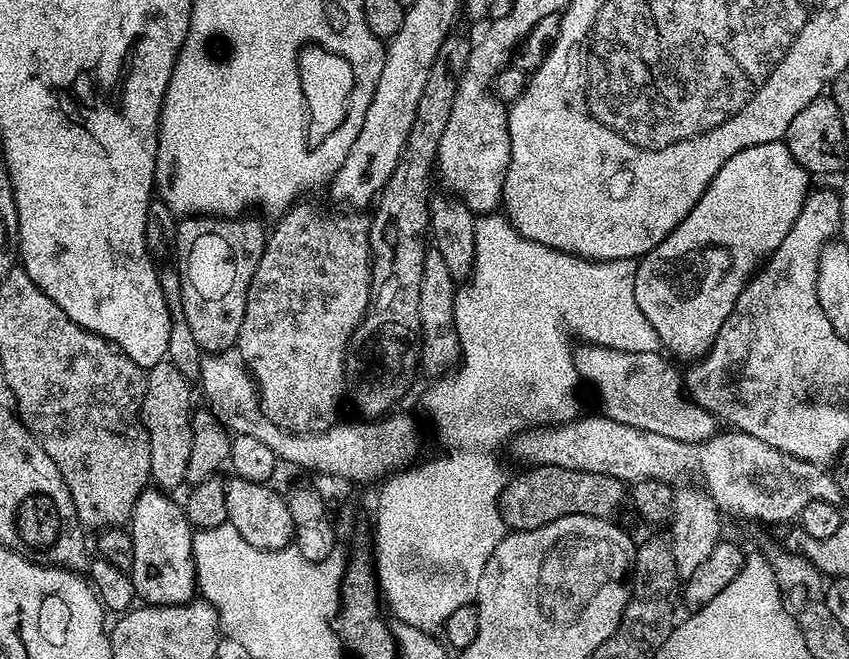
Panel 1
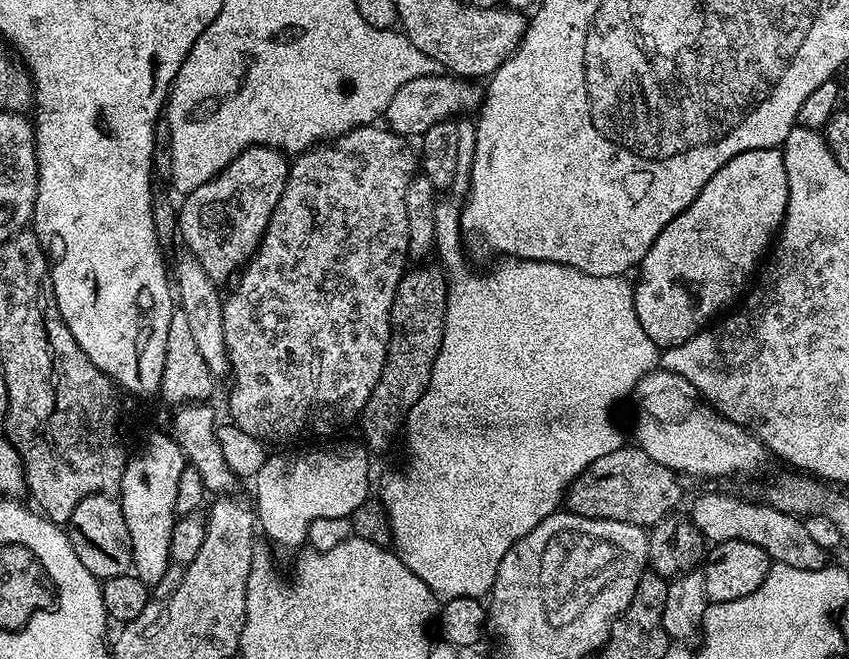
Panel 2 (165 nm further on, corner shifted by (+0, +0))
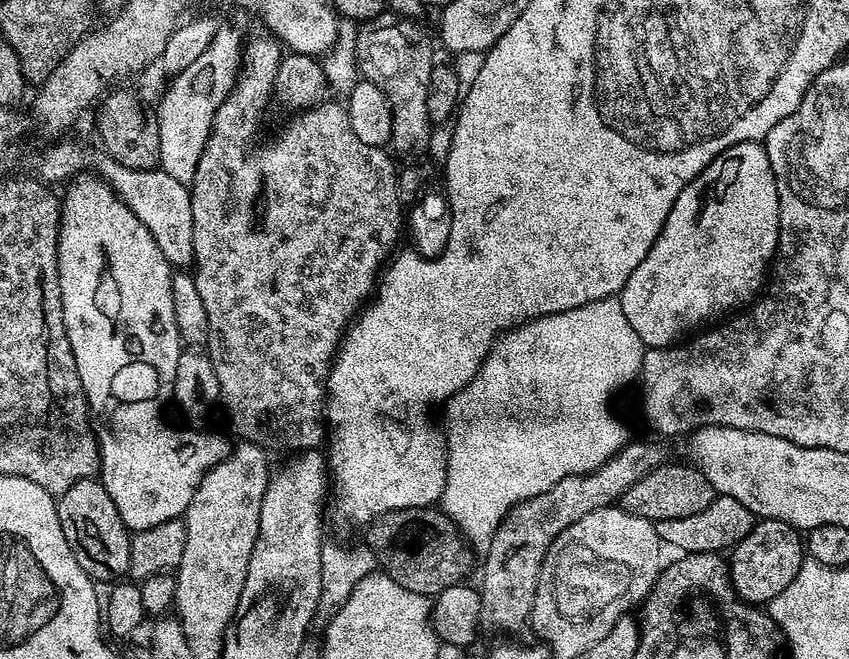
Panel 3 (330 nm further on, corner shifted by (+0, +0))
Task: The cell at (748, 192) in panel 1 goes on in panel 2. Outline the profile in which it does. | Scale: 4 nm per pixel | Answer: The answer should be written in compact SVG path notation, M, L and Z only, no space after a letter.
M755 148L730 158L730 162L726 162L726 166L722 166L710 182L706 182L698 198L694 198L694 202L690 202L690 206L682 210L682 214L678 214L678 218L674 218L674 222L658 234L658 238L654 238L654 246L650 246L646 258L638 265L640 281L635 281L634 291L636 313L638 322L642 322L642 330L646 330L646 334L650 334L661 349L670 348L704 331L709 322L731 309L745 295L749 287L748 279L752 271L753 276L757 271L756 263L760 255L769 251L783 225L787 209L788 183L784 154L780 148Z

